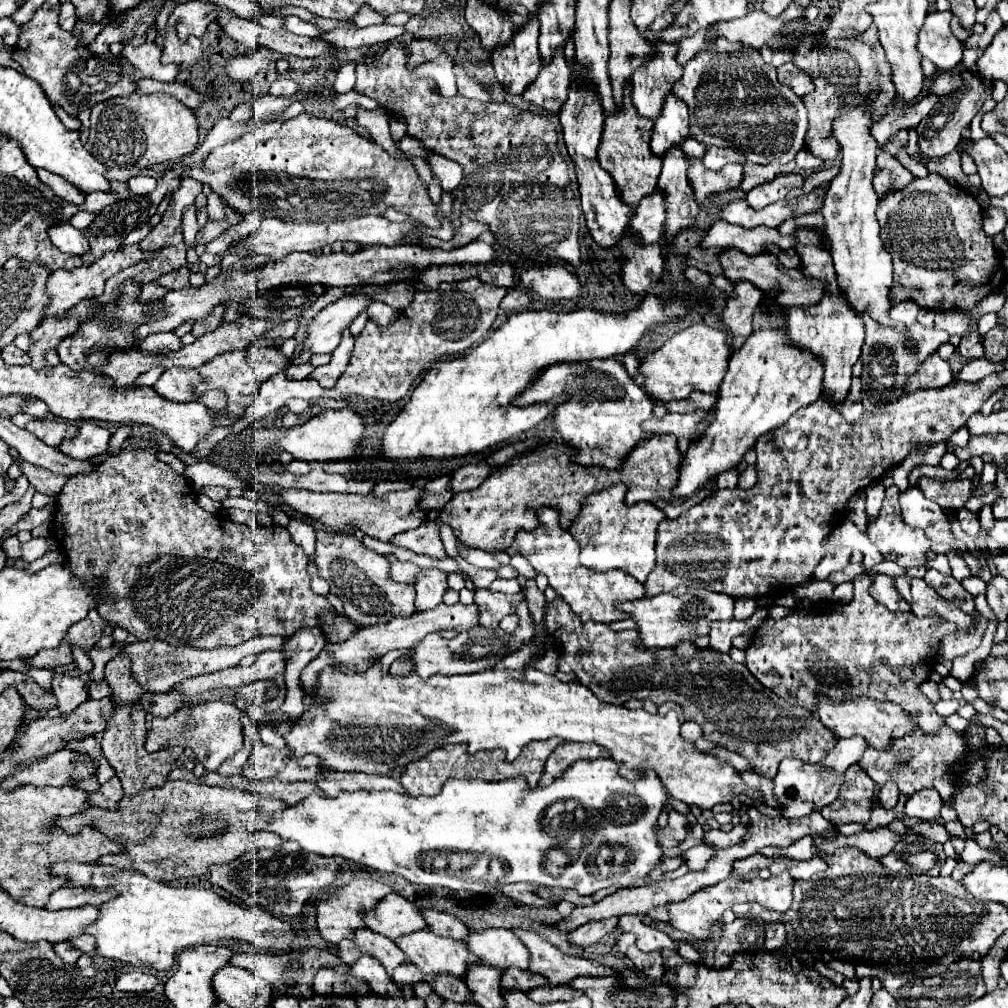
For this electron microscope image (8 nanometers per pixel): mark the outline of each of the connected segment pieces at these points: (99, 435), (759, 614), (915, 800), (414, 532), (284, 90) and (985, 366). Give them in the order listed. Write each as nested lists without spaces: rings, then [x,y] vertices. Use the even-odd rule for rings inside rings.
[[[86,421],[80,427],[78,437],[62,441],[58,445],[58,451],[62,451],[64,455],[78,459],[78,461],[86,461],[98,453],[104,453],[108,449],[108,441],[110,441],[110,431],[104,427],[98,427],[90,421]]]
[[[758,609],[752,617],[738,621],[738,619],[730,619],[730,621],[716,621],[710,625],[710,647],[720,651],[720,653],[728,653],[730,649],[730,641],[736,635],[742,633],[754,633],[762,621],[768,617],[766,609]]]
[[[922,789],[914,795],[910,795],[904,803],[904,813],[908,817],[920,817],[920,819],[936,819],[940,815],[940,795],[936,789]]]
[[[428,519],[424,525],[396,535],[392,539],[392,543],[396,547],[406,547],[414,553],[422,553],[422,555],[430,555],[430,557],[446,557],[436,519]]]
[[[280,77],[278,81],[274,81],[272,85],[270,85],[270,95],[292,95],[292,93],[296,93],[296,89],[298,89],[298,85],[292,81],[292,79],[286,79],[286,77]]]
[[[980,357],[980,359],[970,359],[958,373],[958,379],[980,381],[992,373],[1002,373],[1002,363],[994,363],[988,357]]]

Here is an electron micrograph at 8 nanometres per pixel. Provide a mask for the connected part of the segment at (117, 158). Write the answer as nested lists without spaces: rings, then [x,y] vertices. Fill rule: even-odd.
[[[140,93],[114,97],[92,107],[86,147],[106,167],[144,169],[194,153],[198,147],[198,121],[192,109],[180,105],[174,97]]]

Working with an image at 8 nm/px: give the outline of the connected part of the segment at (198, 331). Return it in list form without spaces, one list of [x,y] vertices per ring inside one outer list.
[[[216,305],[216,307],[212,309],[212,313],[210,313],[206,319],[202,319],[202,321],[196,321],[196,323],[194,323],[194,327],[192,327],[192,331],[190,331],[190,333],[192,333],[194,337],[200,337],[200,335],[204,335],[204,333],[214,331],[214,329],[220,325],[222,315],[224,315],[224,305]]]

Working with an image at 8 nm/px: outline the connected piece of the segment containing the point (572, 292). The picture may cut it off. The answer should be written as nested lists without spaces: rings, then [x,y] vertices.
[[[542,265],[520,273],[520,285],[542,299],[574,299],[582,295],[578,275],[562,265]]]

